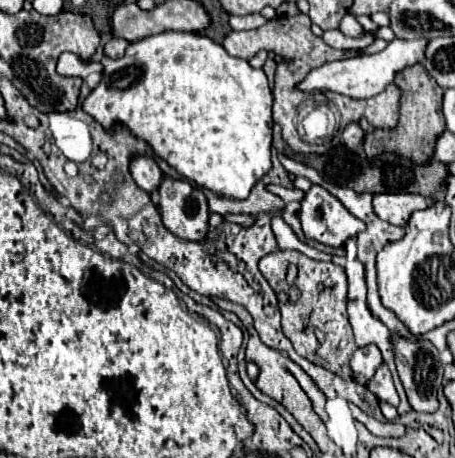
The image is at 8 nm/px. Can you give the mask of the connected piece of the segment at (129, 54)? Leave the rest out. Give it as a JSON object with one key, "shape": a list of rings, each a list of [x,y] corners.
{"shape":[[[177,31],[135,41],[121,59],[113,61],[103,57],[101,63],[103,79],[83,101],[83,111],[95,117],[103,129],[113,131],[115,127],[125,127],[179,175],[231,199],[245,199],[251,187],[271,169],[273,95],[263,69],[253,69],[245,59],[231,57],[223,45],[207,37]]]}

